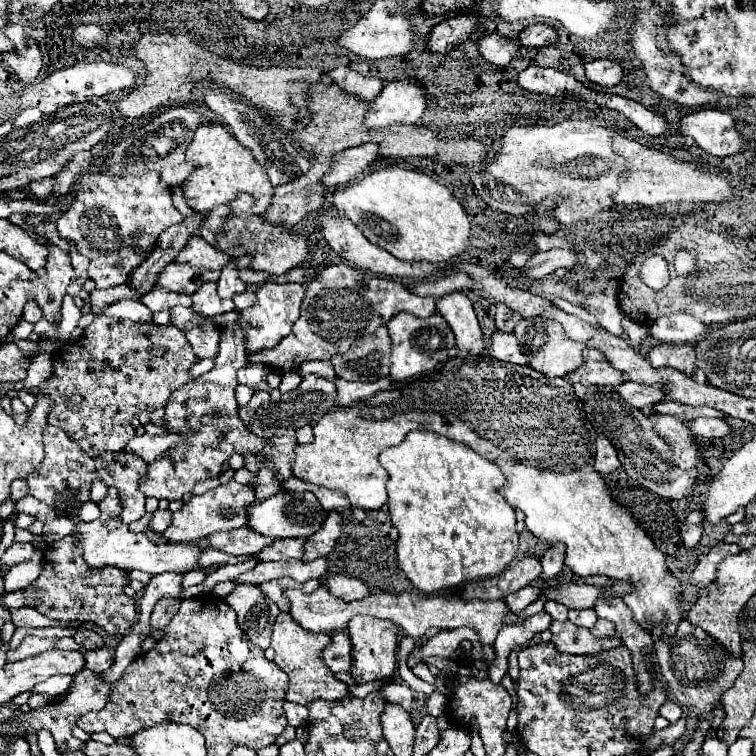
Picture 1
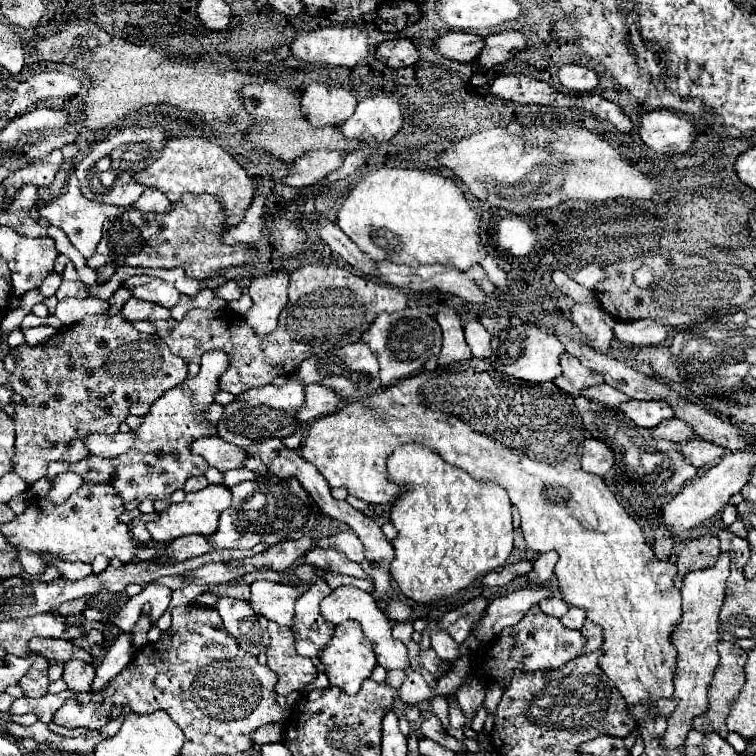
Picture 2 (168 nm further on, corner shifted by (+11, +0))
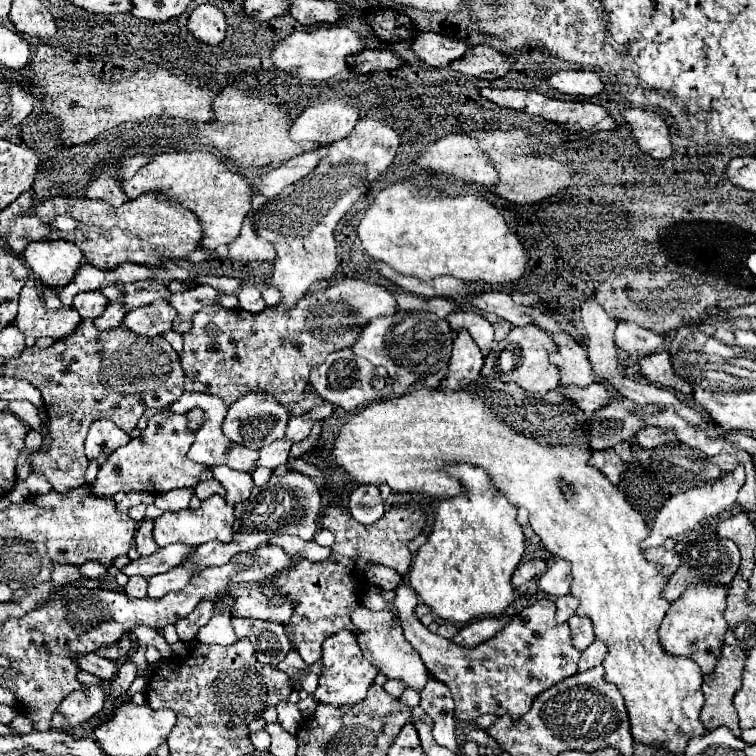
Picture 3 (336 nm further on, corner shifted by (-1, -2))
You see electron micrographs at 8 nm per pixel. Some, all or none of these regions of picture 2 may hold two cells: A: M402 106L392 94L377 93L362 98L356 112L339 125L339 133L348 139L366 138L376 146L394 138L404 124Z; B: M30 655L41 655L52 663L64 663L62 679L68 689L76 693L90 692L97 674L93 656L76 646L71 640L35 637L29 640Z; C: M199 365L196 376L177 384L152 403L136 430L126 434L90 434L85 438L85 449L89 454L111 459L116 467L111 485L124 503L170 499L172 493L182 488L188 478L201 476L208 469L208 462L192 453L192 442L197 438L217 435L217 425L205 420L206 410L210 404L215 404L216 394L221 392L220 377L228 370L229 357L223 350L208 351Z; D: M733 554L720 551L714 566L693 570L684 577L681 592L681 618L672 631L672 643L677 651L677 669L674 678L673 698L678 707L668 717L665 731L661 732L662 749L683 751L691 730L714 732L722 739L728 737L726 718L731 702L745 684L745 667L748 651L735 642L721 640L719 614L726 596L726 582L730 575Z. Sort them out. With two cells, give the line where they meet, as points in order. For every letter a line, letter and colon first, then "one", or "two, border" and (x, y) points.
A: one
B: two, border (62, 662), (76, 658), (91, 663)
C: two, border (133, 431), (135, 439), (132, 445), (124, 453), (111, 459)
D: two, border (721, 640), (716, 646), (719, 664), (707, 690), (707, 710), (692, 721), (693, 728)

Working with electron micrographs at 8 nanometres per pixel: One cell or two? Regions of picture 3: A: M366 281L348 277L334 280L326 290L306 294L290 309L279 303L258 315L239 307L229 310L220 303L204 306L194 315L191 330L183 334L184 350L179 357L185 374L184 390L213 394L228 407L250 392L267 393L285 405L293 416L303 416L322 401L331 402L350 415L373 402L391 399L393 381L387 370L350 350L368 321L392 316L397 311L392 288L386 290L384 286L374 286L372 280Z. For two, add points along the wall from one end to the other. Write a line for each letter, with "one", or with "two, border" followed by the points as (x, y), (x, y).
A: two, border (349, 348), (344, 347), (333, 351), (310, 372), (312, 389), (323, 400)

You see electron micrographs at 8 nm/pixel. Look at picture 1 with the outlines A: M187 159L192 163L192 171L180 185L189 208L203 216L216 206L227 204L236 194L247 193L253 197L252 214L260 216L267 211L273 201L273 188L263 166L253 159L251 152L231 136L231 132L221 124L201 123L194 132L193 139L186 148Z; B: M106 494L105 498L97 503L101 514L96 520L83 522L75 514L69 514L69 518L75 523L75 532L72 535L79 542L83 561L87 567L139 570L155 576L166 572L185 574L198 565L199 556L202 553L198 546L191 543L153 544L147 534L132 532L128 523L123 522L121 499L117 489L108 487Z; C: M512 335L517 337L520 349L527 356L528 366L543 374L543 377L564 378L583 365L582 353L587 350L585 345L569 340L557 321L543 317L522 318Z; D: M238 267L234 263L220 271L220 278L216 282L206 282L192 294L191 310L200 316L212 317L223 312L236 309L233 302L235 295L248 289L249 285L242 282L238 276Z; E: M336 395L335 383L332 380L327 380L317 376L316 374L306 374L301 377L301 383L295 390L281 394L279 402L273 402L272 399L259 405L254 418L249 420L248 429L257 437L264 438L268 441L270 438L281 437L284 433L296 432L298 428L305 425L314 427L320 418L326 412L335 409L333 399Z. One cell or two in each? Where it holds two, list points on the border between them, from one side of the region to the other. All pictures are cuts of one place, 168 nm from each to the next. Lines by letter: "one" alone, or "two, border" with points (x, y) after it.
A: one
B: one
C: one
D: two, border (217, 283), (215, 286), (216, 293), (223, 299), (231, 299)
E: one

